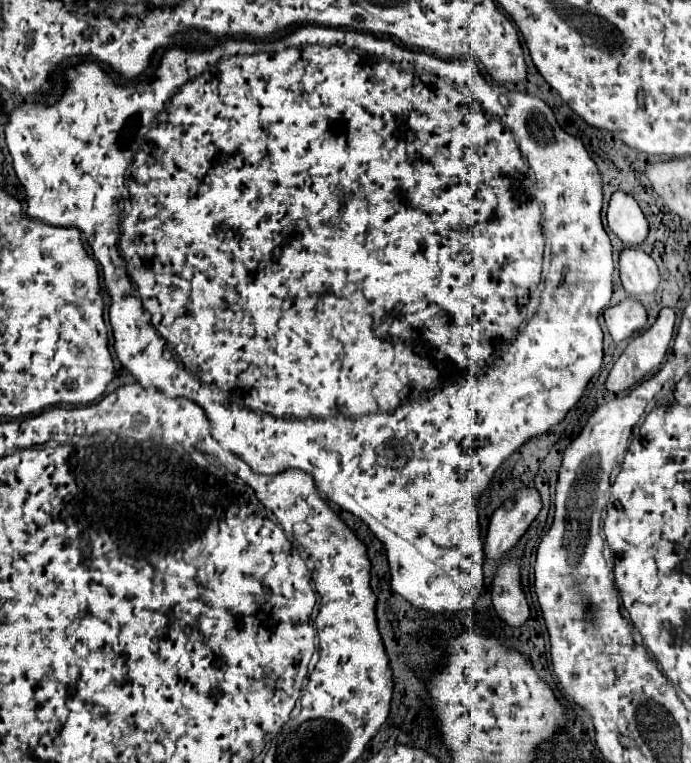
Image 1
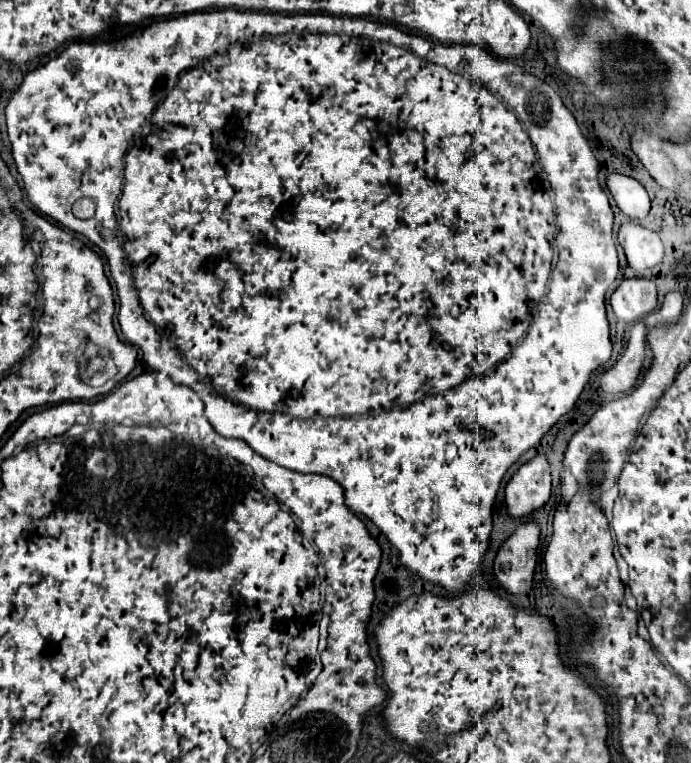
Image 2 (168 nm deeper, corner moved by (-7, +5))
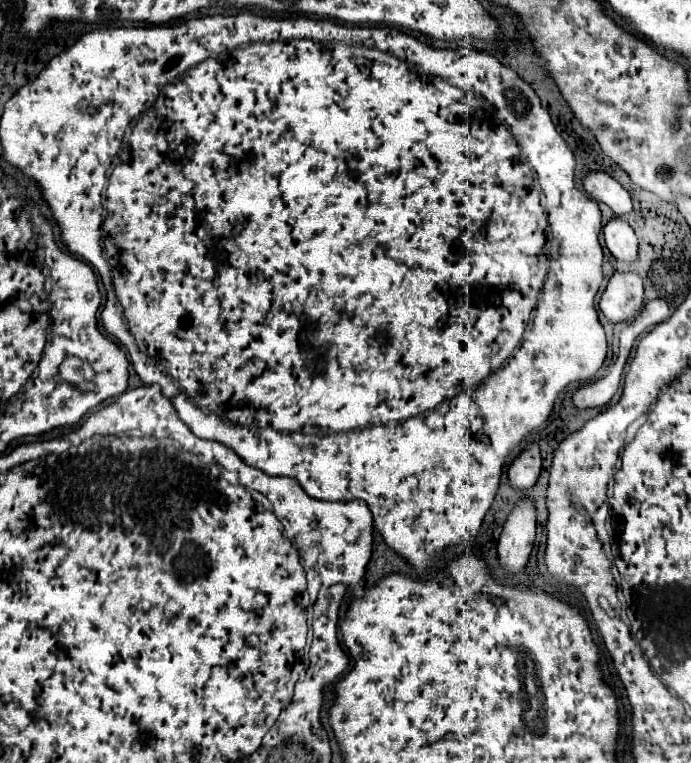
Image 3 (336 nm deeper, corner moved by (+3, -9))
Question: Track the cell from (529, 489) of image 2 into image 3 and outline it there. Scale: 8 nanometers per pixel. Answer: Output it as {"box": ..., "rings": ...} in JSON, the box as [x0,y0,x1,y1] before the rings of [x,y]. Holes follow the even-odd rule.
{"box":[508,444,540,488],"rings":[[[530,444],[526,450],[518,454],[518,458],[508,468],[508,480],[514,488],[532,488],[540,476],[540,448],[538,444]]]}

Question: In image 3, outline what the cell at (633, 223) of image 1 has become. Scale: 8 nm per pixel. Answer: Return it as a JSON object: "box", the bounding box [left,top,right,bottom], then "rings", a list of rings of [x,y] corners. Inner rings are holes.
{"box":[584,170,632,216],"rings":[[[594,170],[584,176],[584,190],[594,200],[608,204],[616,216],[624,216],[632,210],[630,194],[610,174],[602,170]]]}

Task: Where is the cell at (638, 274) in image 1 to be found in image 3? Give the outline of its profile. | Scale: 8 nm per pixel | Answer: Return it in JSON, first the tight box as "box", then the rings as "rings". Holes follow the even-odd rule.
{"box":[604,218,638,262],"rings":[[[610,218],[604,226],[604,240],[608,250],[626,262],[632,262],[638,256],[638,238],[634,230],[622,218]]]}

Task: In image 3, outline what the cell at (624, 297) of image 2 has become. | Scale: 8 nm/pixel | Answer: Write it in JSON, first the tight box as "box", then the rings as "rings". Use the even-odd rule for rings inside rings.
{"box":[598,270,642,324],"rings":[[[614,270],[598,306],[612,324],[618,324],[642,310],[642,294],[642,278],[636,272]]]}

